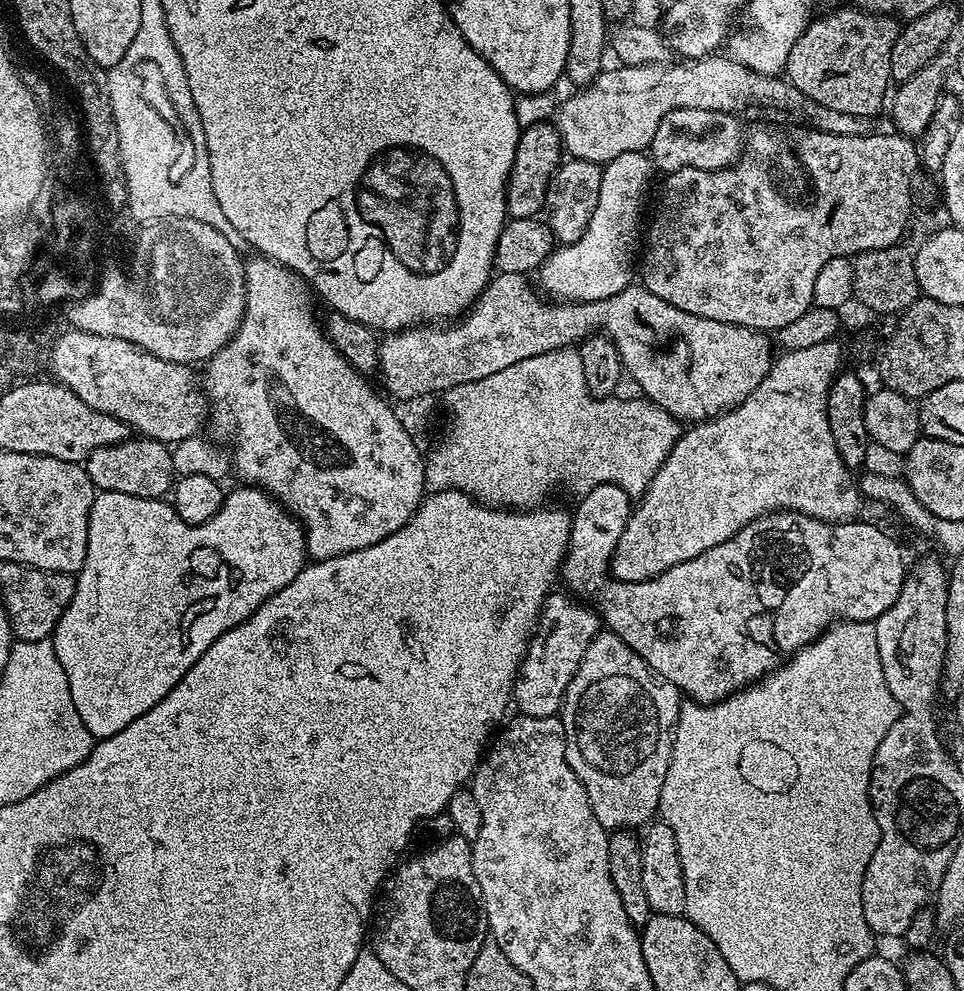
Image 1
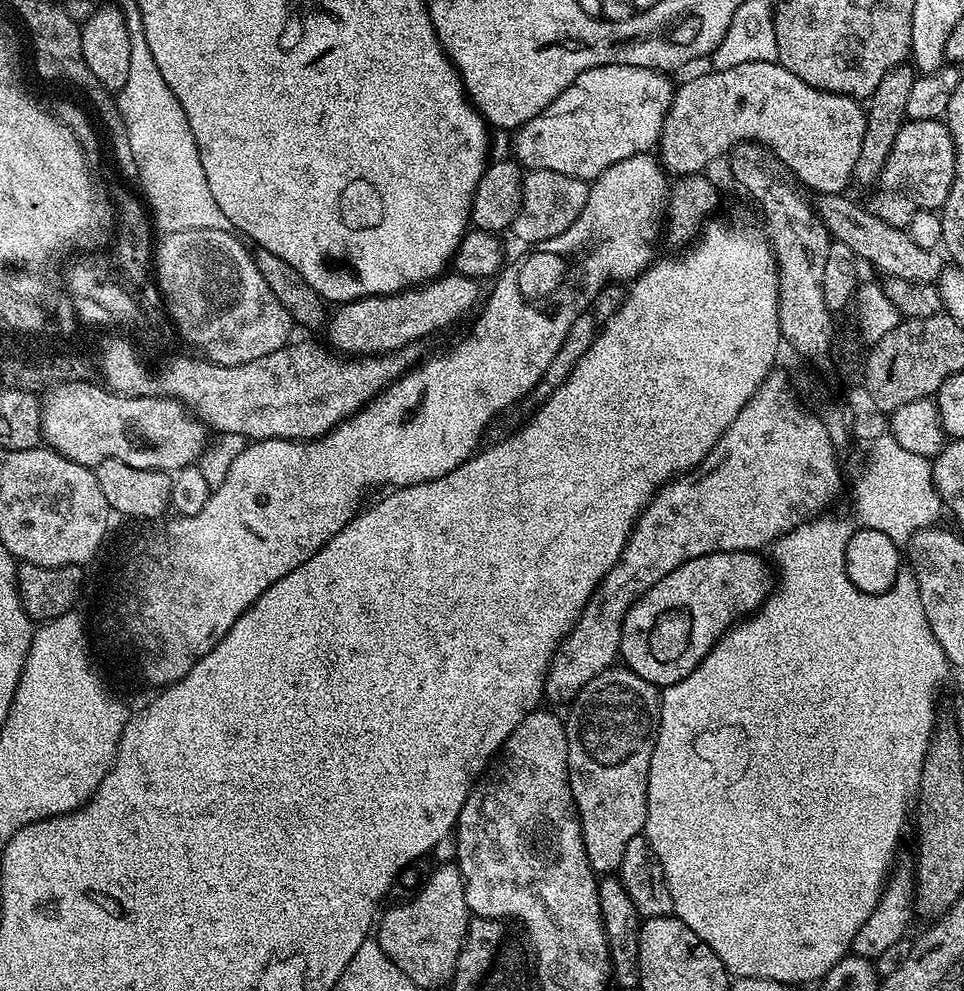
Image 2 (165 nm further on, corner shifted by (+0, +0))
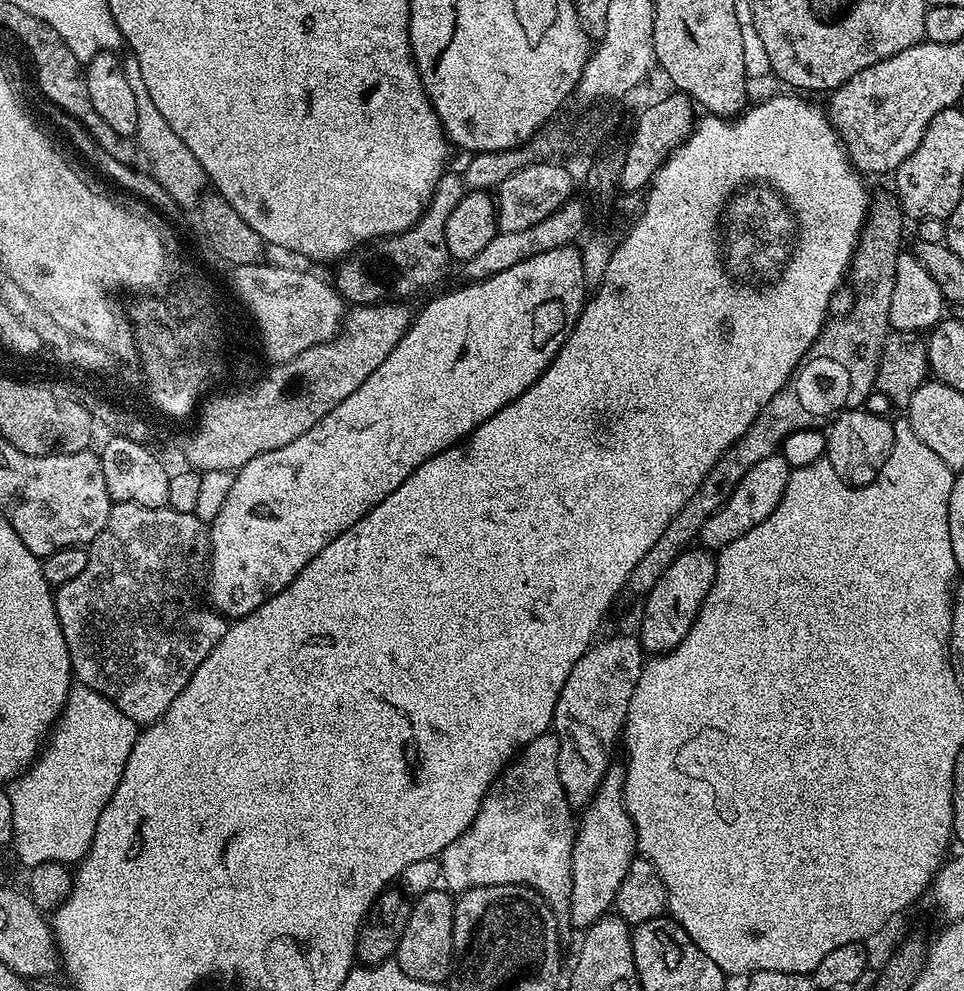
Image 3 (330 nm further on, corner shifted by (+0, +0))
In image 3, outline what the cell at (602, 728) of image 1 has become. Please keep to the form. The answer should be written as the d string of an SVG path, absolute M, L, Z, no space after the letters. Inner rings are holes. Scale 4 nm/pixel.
M613 766L604 776L604 781L592 796L592 801L583 809L584 817L579 817L576 828L576 841L572 847L572 894L569 900L570 917L580 930L589 928L598 918L609 915L613 911L618 886L622 886L622 878L626 878L626 870L630 870L632 861L637 859L636 827L624 805L624 768Z

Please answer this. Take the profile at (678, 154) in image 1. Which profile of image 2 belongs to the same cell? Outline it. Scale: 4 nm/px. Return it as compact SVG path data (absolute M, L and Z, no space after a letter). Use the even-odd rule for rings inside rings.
M835 192L834 194L820 194L815 197L814 207L820 215L820 220L828 228L828 234L833 241L845 243L850 246L860 262L865 265L873 264L878 271L884 272L885 277L894 279L905 279L906 282L918 284L935 285L940 279L940 273L944 271L946 264L939 251L931 252L923 248L914 237L911 231L895 228L882 218L878 218L875 212L867 207L859 208L848 194Z

